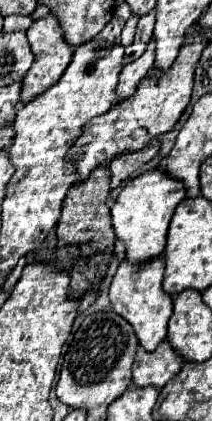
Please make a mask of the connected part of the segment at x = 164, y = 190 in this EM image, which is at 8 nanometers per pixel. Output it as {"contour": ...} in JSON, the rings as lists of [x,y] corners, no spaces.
{"contour":[[[161,168],[147,170],[123,186],[119,198],[111,208],[111,216],[113,216],[113,228],[117,238],[125,242],[125,256],[133,264],[147,262],[149,258],[163,254],[173,210],[183,198],[187,198],[187,190],[181,184],[181,180],[171,178]]]}

